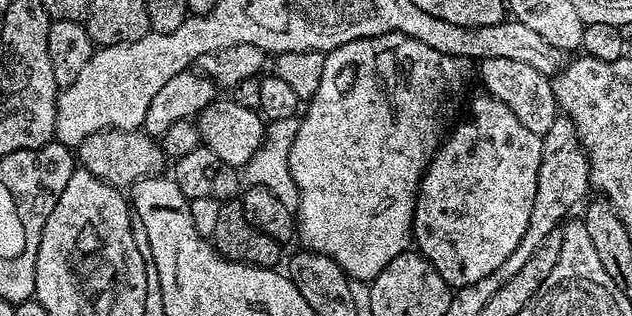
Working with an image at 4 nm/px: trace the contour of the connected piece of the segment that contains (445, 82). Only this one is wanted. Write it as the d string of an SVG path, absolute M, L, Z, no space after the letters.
M389 32L388 34L380 34L379 36L369 36L368 38L360 38L356 42L344 42L344 46L334 48L331 52L325 53L326 61L324 62L324 74L320 77L320 87L317 88L316 94L305 105L304 111L301 113L299 119L299 129L296 130L295 141L292 142L290 153L288 154L288 166L291 170L291 176L296 182L298 187L298 206L296 209L296 240L305 251L319 252L328 258L332 258L346 271L347 276L351 280L371 281L376 279L380 274L380 270L384 270L384 266L388 266L388 262L392 262L392 258L396 258L401 252L407 251L412 244L412 229L414 226L414 203L418 197L418 187L422 181L422 176L426 172L426 167L430 165L430 159L438 150L438 145L444 139L444 128L442 132L442 104L441 100L449 94L453 88L458 88L462 84L462 67L463 61L457 56L445 56L440 54L440 50L432 50L432 46L424 46L424 42L420 42L416 38L408 38L399 32Z

